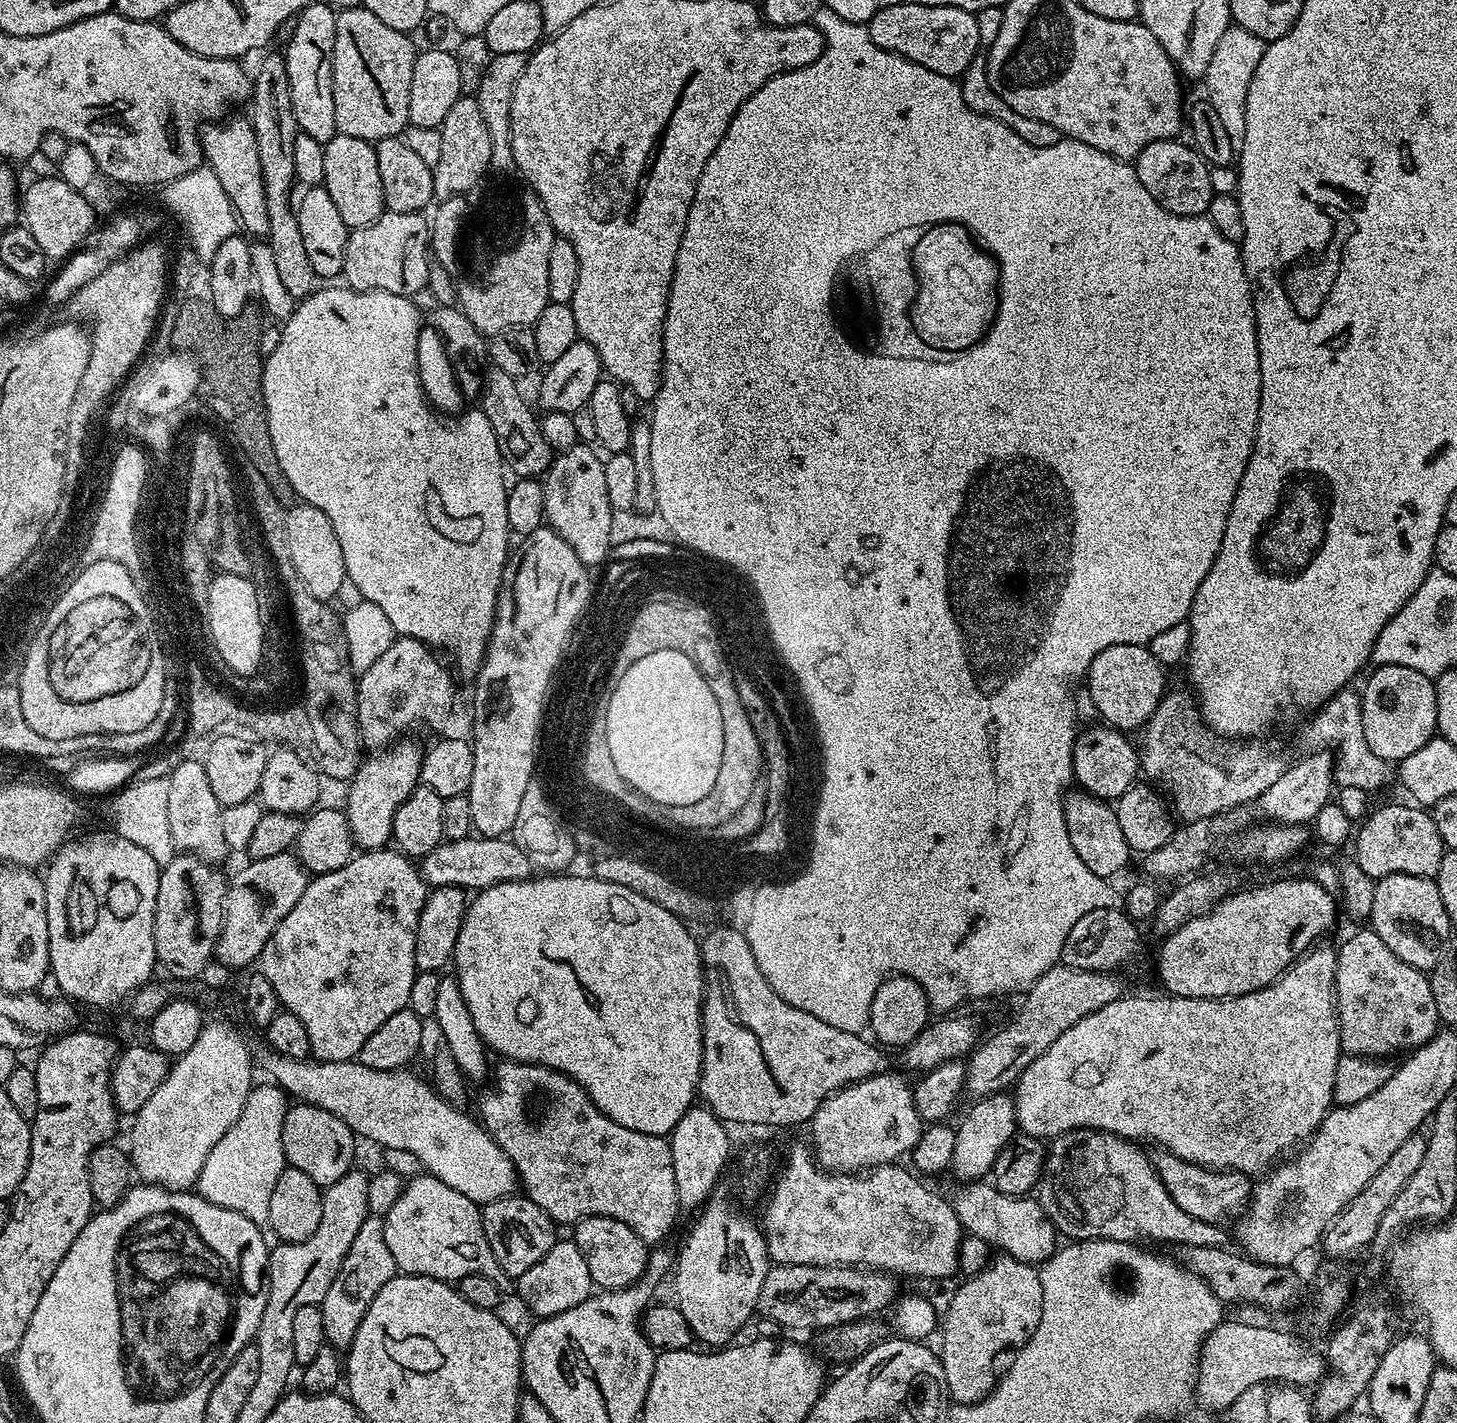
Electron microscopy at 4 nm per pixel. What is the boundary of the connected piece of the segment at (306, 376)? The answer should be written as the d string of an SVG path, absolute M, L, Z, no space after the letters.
M347 286L339 287L321 287L303 297L292 312L292 317L283 321L278 350L274 350L274 354L264 360L265 414L278 466L282 466L282 474L286 474L289 489L293 493L296 491L303 503L313 504L326 514L326 518L330 518L330 526L334 526L334 534L338 534L338 546L342 546L347 583L353 584L363 599L379 606L382 614L390 618L390 626L396 631L397 637L409 636L421 640L433 650L445 648L462 675L475 677L484 664L488 640L496 621L496 598L500 595L500 582L504 579L504 569L510 559L510 529L506 518L506 498L510 484L507 479L504 481L506 461L500 447L500 436L492 429L490 418L486 418L482 410L464 410L455 418L449 418L438 414L429 403L416 369L416 347L422 327L422 313L412 305L409 297L389 292L356 292Z

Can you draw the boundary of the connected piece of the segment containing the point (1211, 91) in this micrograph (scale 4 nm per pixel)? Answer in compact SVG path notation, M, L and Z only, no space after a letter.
M1229 26L1226 34L1222 34L1222 38L1218 38L1218 46L1214 46L1214 54L1210 54L1210 66L1206 66L1202 77L1202 85L1204 84L1205 90L1208 91L1205 92L1206 99L1210 102L1210 106L1214 106L1214 111L1219 115L1230 138L1230 146L1234 150L1239 150L1244 145L1246 138L1246 93L1250 90L1250 78L1254 78L1254 70L1258 70L1258 62L1262 62L1265 47L1265 41L1250 34L1250 30Z

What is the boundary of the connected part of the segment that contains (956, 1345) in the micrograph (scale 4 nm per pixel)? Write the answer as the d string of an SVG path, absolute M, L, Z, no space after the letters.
M997 1255L989 1260L985 1268L978 1274L967 1277L964 1285L952 1296L948 1309L942 1312L942 1331L940 1340L944 1345L938 1348L938 1355L944 1367L944 1387L947 1395L956 1404L977 1404L985 1400L996 1387L998 1368L996 1359L1003 1348L1015 1349L1022 1346L1034 1334L1038 1322L1042 1318L1042 1282L1039 1271L1026 1262L1018 1262L1012 1256Z

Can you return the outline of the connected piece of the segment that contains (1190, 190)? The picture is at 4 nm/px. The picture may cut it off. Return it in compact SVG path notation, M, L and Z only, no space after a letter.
M1183 139L1155 140L1150 142L1136 156L1134 167L1138 174L1138 182L1146 186L1146 191L1153 196L1154 202L1158 202L1167 212L1173 212L1179 216L1202 216L1207 213L1214 195L1212 189L1212 176L1208 161L1200 157L1191 143Z

